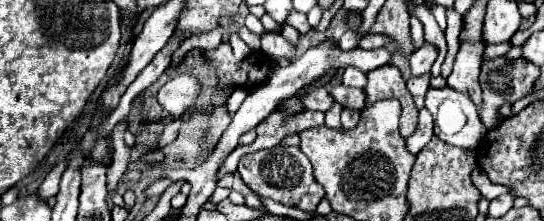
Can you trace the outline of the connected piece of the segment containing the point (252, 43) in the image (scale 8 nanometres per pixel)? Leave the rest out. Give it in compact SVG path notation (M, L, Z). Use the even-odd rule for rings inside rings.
M245 26L239 30L239 36L241 36L241 40L251 48L251 50L259 50L259 46L261 46L261 36L259 34L253 34L253 32L249 32Z

